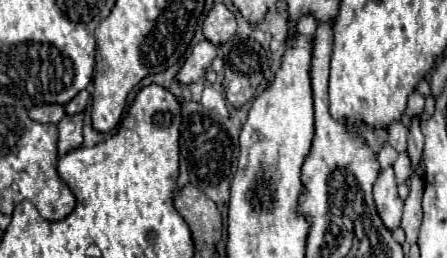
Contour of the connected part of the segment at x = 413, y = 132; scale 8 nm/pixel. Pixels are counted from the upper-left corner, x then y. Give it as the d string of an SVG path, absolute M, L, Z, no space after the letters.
M412 118L412 126L408 130L408 158L412 162L412 170L416 172L420 162L422 162L422 152L424 152L424 136L418 126L420 118Z

